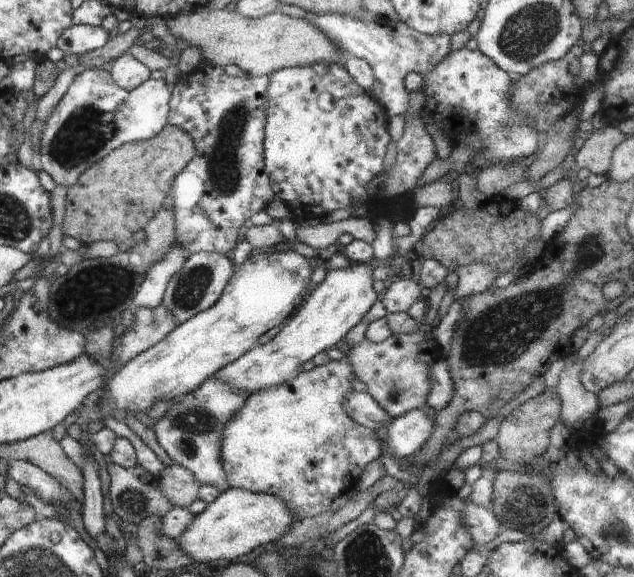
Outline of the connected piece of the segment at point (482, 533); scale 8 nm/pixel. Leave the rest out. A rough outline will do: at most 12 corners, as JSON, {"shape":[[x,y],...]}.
{"shape":[[468,500],[463,518],[476,547],[499,536],[490,507]]}

